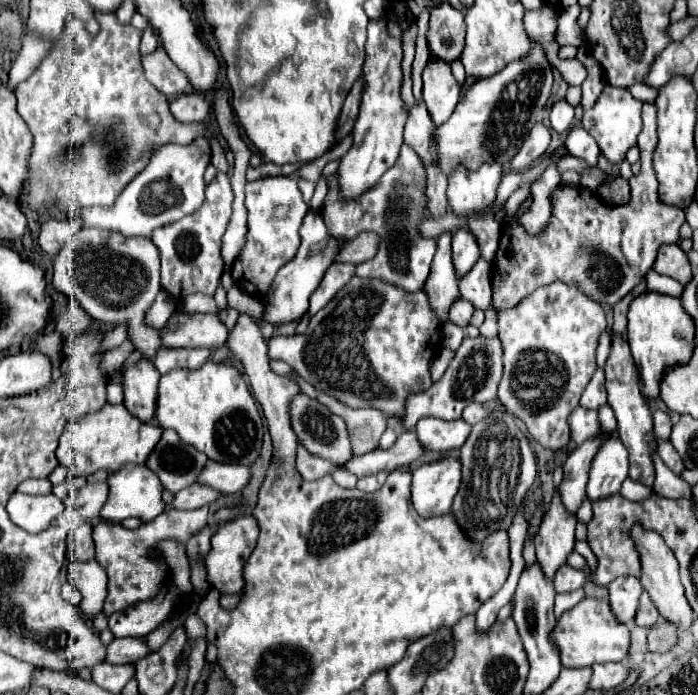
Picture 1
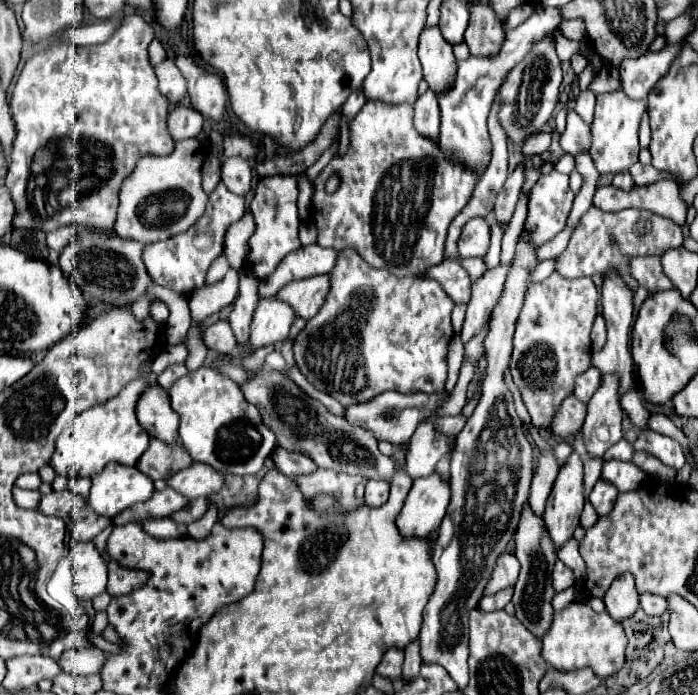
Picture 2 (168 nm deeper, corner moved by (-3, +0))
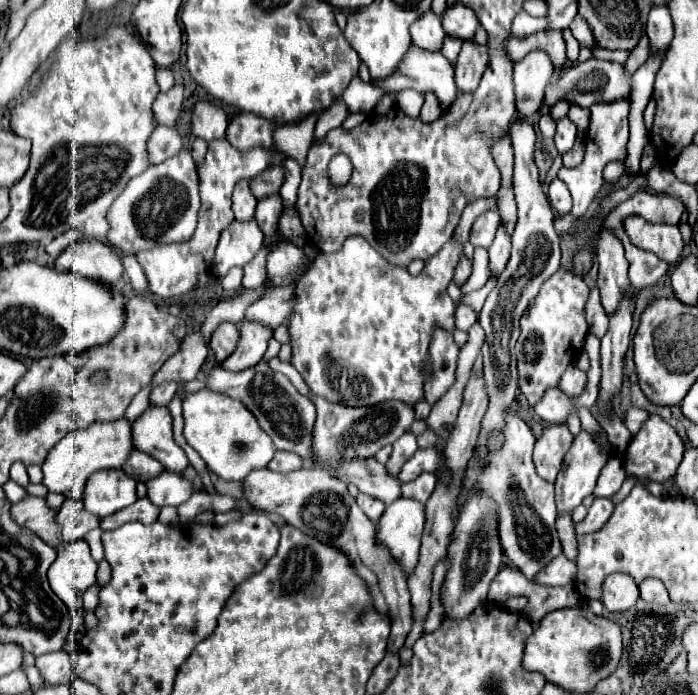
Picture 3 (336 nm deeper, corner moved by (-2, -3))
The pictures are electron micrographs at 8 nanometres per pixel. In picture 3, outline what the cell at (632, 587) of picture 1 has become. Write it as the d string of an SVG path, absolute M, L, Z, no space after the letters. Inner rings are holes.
M610 575L604 581L604 595L602 603L608 611L620 613L628 611L638 601L638 585L630 575Z

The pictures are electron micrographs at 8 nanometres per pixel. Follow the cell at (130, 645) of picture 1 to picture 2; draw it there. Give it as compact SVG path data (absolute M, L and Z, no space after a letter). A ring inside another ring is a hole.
M95 646L83 650L67 650L63 652L63 656L57 658L57 664L61 664L63 672L73 676L95 674L103 668L103 662L105 662L105 654Z

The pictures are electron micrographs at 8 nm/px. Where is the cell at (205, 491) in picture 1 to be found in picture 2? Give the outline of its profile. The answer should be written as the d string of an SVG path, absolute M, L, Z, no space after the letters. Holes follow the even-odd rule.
M165 488L161 492L155 490L151 500L147 500L145 504L133 504L133 508L127 508L125 512L121 512L121 516L115 516L113 524L121 526L121 524L129 524L129 522L141 522L147 518L171 516L173 512L183 508L185 504L187 504L187 498L177 494L171 488Z

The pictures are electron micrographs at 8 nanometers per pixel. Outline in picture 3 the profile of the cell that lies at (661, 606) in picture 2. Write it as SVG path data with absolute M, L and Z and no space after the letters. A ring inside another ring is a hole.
M644 579L644 583L638 585L640 587L640 599L644 599L650 605L668 605L668 591L664 585L658 583L658 579Z

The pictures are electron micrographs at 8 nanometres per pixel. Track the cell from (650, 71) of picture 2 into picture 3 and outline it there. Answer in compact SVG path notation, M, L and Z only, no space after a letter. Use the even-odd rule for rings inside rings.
M588 59L584 63L578 63L564 71L562 77L552 81L546 91L546 103L554 105L560 97L568 97L572 103L578 103L582 107L590 107L598 101L616 101L616 99L630 99L632 93L632 73L622 63L608 63L608 61L596 61Z

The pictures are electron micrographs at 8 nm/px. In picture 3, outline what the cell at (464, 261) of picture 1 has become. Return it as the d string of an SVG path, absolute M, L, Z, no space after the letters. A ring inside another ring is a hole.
M486 211L486 213L482 213L480 217L476 217L468 241L474 247L488 249L492 245L492 241L494 241L494 233L496 233L498 225L500 225L500 213L498 211Z

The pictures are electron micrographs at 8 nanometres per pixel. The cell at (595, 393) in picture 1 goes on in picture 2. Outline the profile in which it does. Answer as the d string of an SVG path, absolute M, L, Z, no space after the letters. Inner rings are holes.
M587 368L581 376L577 376L573 394L575 394L581 402L587 402L587 400L595 394L599 382L601 382L601 372L599 372L597 368Z

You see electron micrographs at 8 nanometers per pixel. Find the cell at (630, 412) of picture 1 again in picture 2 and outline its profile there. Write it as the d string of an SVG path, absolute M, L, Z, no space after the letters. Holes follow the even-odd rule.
M609 272L603 276L603 288L601 288L601 314L607 322L607 344L601 352L593 352L593 364L601 372L615 372L621 382L621 394L625 394L633 386L633 374L635 366L629 352L629 330L633 324L633 290L617 276L617 272Z

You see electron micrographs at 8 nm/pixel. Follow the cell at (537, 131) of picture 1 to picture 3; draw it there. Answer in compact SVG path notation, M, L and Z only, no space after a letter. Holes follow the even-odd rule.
M500 223L498 231L496 231L496 237L494 237L494 243L490 245L488 253L490 253L490 269L496 275L502 273L502 269L508 263L508 255L510 255L510 235L508 235L504 223Z

